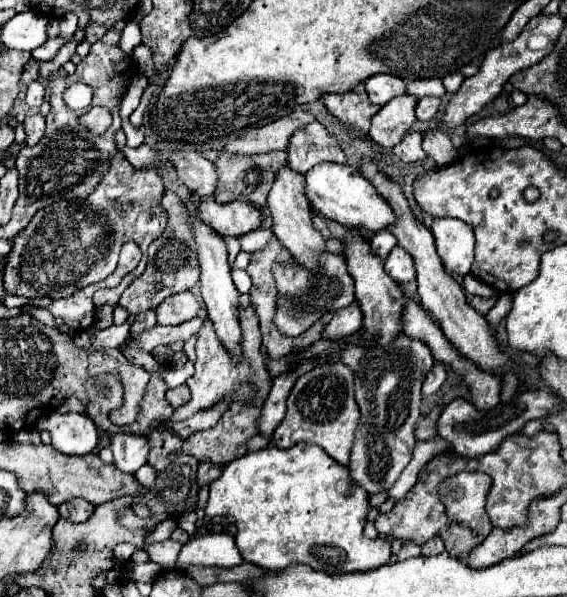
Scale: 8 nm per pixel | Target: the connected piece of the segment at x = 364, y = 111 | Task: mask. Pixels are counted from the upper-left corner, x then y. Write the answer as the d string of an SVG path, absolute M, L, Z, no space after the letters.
M329 93L323 95L327 111L347 129L353 129L359 139L369 133L371 117L381 109L379 105L371 105L367 93Z

